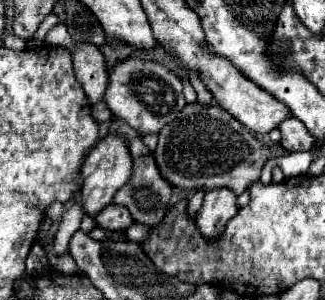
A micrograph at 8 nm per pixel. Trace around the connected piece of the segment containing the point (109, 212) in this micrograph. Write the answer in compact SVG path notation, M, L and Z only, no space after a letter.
M109 205L105 207L97 217L95 217L97 225L101 229L109 229L109 231L123 231L129 225L133 225L133 217L129 215L127 207L121 205Z

